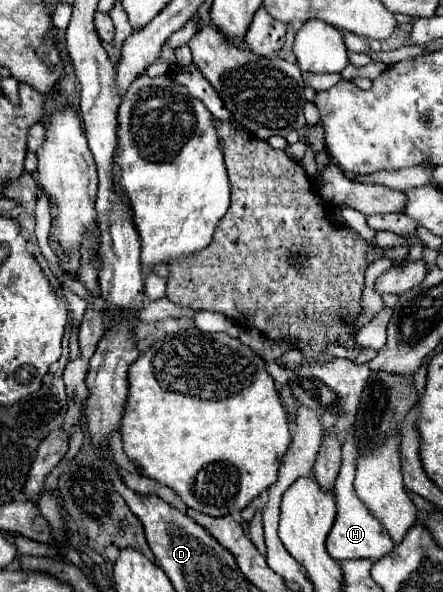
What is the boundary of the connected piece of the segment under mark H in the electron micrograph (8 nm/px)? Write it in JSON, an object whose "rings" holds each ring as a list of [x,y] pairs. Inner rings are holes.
{"rings":[[[354,430],[346,434],[346,440],[342,444],[342,468],[338,472],[336,484],[334,484],[334,494],[338,502],[338,514],[336,522],[326,538],[326,550],[334,560],[350,560],[350,558],[370,558],[370,560],[380,560],[384,554],[388,554],[394,548],[394,542],[390,540],[386,528],[380,524],[380,520],[368,512],[366,504],[358,498],[354,490],[354,474],[356,474],[356,440],[354,440]]]}

